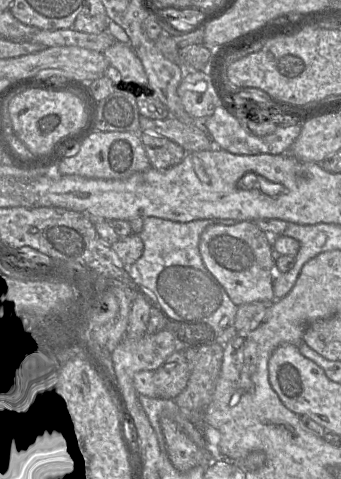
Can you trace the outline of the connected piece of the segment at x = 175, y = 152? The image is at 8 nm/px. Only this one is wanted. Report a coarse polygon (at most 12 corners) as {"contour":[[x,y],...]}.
{"contour":[[138,133],[151,167],[179,164],[187,152],[155,134]]}

